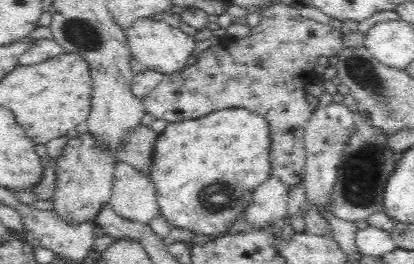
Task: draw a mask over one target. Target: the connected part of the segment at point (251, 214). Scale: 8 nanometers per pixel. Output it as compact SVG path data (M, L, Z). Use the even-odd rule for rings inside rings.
M275 175L255 187L251 202L244 208L241 219L249 222L250 228L262 229L279 223L288 216L290 186Z

